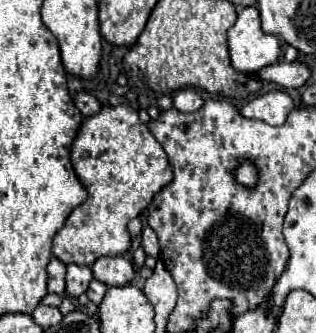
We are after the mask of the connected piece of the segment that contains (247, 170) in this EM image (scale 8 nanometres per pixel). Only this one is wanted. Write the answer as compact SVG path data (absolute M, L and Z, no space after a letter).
M241 163L241 167L237 169L237 181L245 187L253 187L253 183L257 183L257 169L253 167L253 163Z

